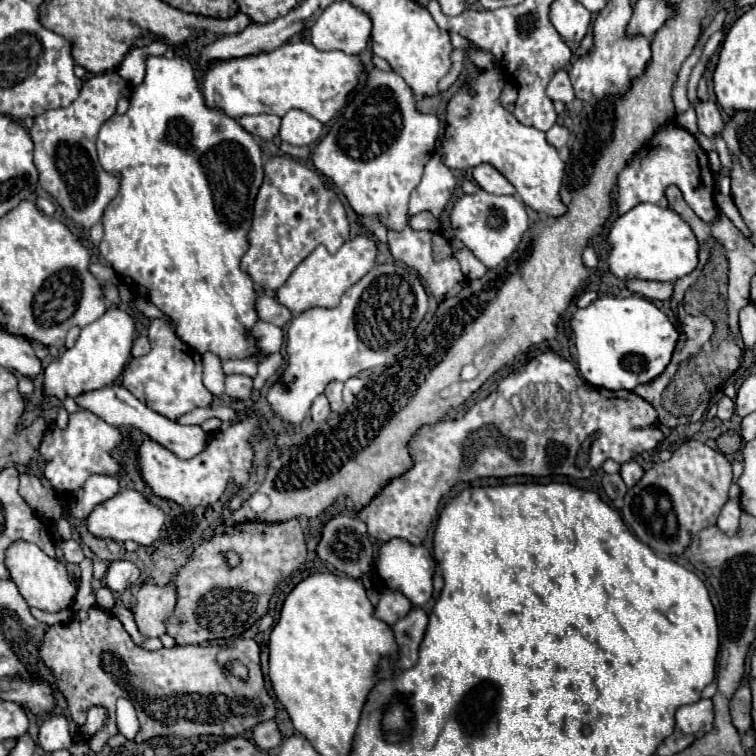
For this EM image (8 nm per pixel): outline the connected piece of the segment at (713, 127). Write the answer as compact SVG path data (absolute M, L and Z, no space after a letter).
M696 98L694 110L696 110L696 116L698 116L698 128L700 128L702 134L712 136L712 134L720 134L722 132L724 122L722 122L718 106L712 100Z

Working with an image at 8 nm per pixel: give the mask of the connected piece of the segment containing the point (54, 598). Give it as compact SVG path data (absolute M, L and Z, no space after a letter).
M24 540L14 542L6 552L6 566L10 570L10 578L18 586L28 606L40 608L44 612L62 612L74 604L78 594L78 586L74 578L68 574L66 566L60 560L46 556L36 544Z

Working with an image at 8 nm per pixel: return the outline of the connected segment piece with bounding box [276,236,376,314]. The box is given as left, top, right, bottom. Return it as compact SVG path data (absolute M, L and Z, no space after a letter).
M356 236L348 240L336 254L330 254L324 246L318 246L306 260L302 260L296 266L286 284L278 288L276 300L282 306L286 306L292 314L300 314L314 306L332 308L340 302L340 296L374 266L374 258L376 258L376 244L366 236Z

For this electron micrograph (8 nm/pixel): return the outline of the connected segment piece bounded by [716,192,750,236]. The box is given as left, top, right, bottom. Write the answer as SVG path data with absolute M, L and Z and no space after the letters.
M718 192L718 194L716 194L716 202L718 202L718 206L720 206L722 214L724 214L726 218L730 218L730 220L732 220L732 224L734 224L734 226L744 234L744 236L750 236L750 232L748 232L748 228L746 228L744 220L740 218L738 208L734 206L732 198L730 198L730 196L726 196L726 194L722 194L722 192Z

